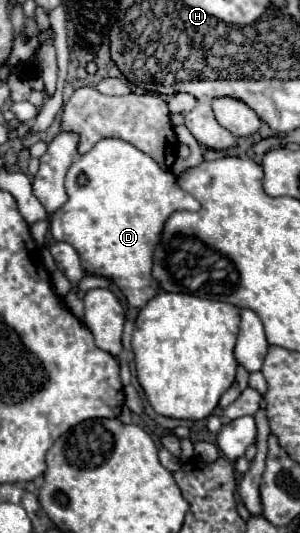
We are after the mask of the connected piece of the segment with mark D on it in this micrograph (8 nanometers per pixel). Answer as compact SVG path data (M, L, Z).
M103 139L89 153L75 159L67 171L65 189L69 201L49 217L51 235L55 241L65 241L75 247L85 273L111 279L123 291L127 303L141 309L159 289L159 283L151 277L151 257L167 217L175 211L199 211L199 201L177 185L177 177L171 171L161 169L157 161L121 139Z

